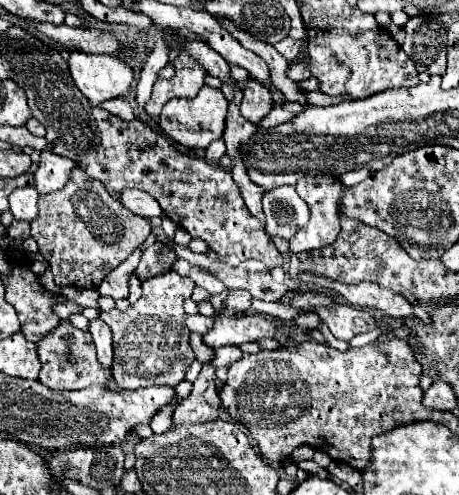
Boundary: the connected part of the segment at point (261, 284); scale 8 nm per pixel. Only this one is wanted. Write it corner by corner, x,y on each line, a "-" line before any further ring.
174,246
174,252
176,252
178,258
184,258
184,260
188,260
192,264
198,264
198,266
204,266
210,272
218,274
218,278
224,280
224,284
228,288
248,290
254,298
260,298
260,300
266,300
266,302
278,302
286,294
286,286
276,284
270,276
270,270
258,260
246,260
240,266
232,268
232,266
226,266
218,260
208,258
206,254
190,252
186,246

